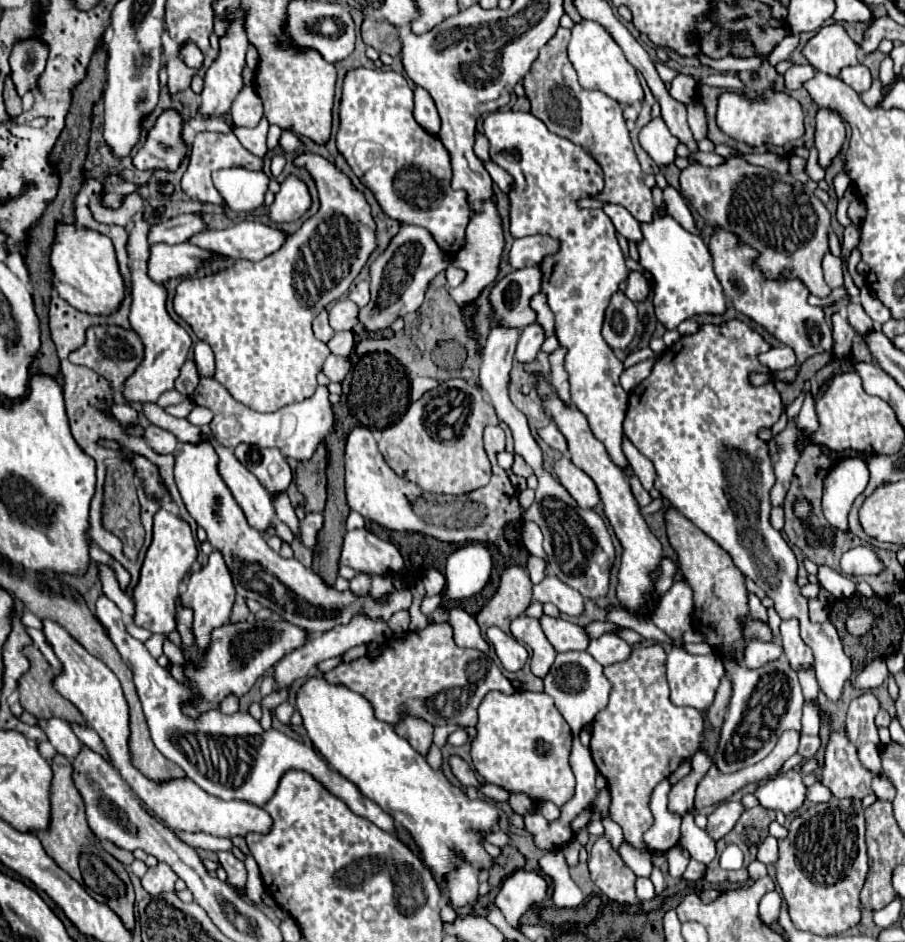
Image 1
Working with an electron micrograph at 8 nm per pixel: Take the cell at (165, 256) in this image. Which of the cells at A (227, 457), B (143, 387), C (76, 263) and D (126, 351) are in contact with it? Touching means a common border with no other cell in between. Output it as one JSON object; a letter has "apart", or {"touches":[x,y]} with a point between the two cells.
{"A":"apart","B":{"touches":[146,268]},"C":"apart","D":"apart"}

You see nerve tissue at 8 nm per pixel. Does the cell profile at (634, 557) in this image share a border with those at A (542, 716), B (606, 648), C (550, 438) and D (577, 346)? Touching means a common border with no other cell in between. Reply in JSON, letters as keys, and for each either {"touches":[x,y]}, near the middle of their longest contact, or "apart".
{"A":"apart","B":"apart","C":{"touches":[562,434]},"D":{"touches":[596,437]}}

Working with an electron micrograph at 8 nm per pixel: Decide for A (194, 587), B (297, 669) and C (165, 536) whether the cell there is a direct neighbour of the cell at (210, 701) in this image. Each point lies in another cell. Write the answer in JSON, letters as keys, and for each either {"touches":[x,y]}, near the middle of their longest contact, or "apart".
{"A":{"touches":[194,633]},"B":{"touches":[291,652]},"C":{"touches":[175,614]}}

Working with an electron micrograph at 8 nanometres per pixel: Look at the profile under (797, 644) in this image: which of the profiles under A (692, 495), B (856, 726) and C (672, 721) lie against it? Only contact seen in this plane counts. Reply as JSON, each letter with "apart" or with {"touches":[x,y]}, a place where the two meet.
{"A":{"touches":[802,637]},"B":"apart","C":"apart"}

